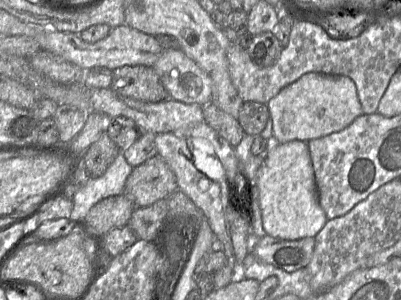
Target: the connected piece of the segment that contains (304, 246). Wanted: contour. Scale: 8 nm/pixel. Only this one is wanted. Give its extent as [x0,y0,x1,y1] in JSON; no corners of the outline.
[253,235,315,272]

